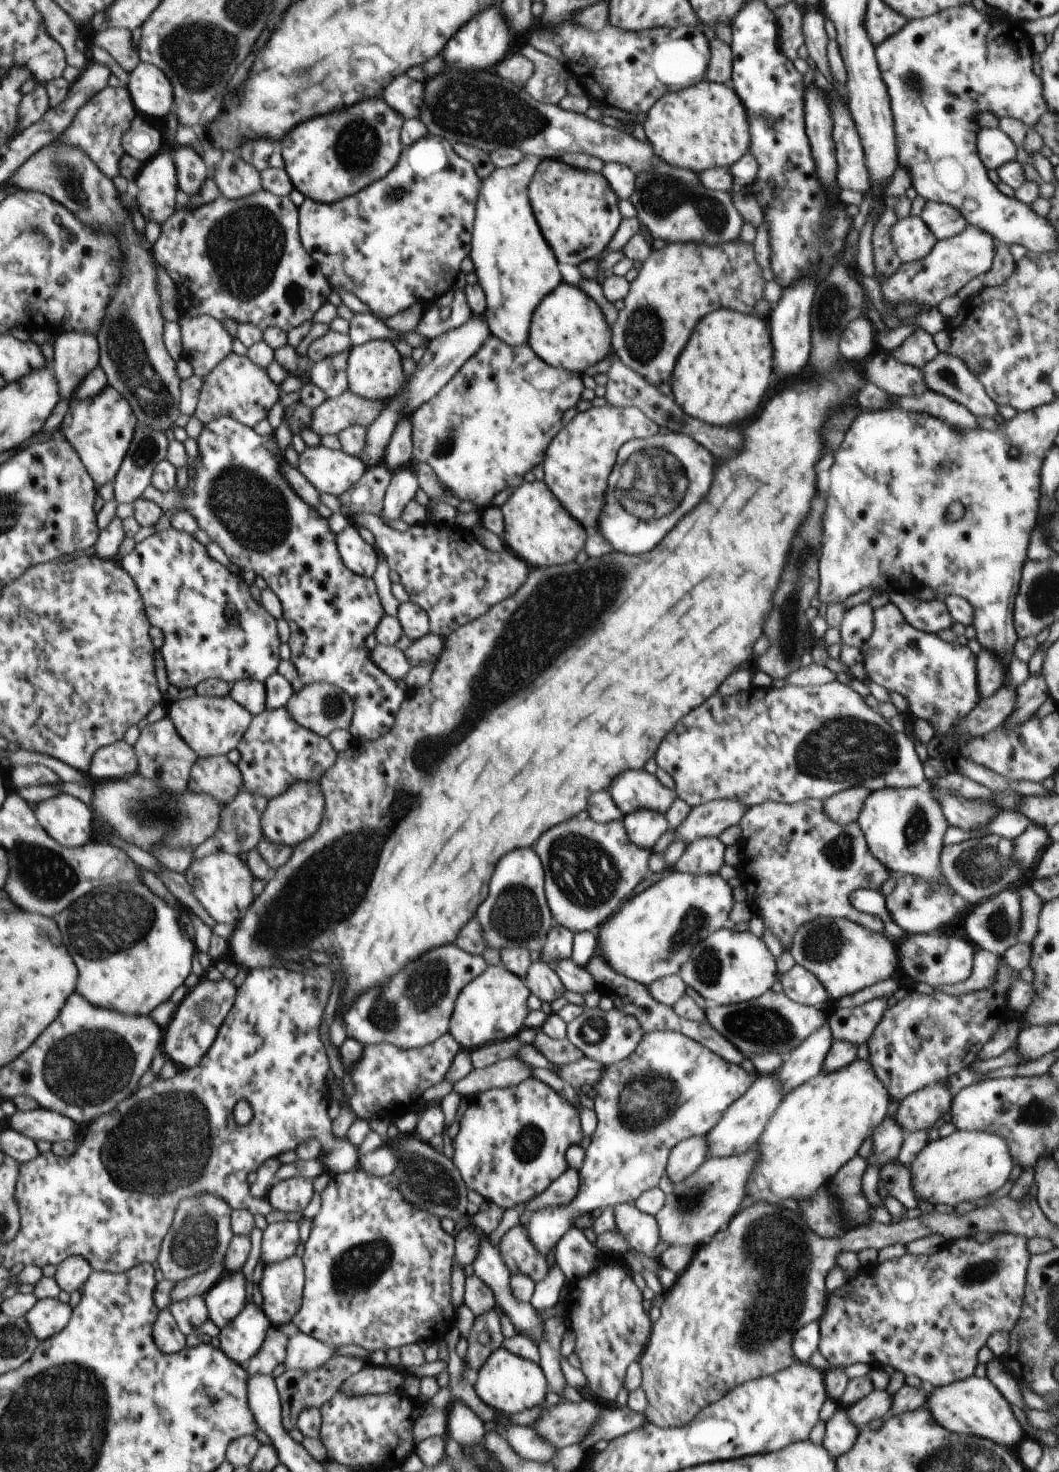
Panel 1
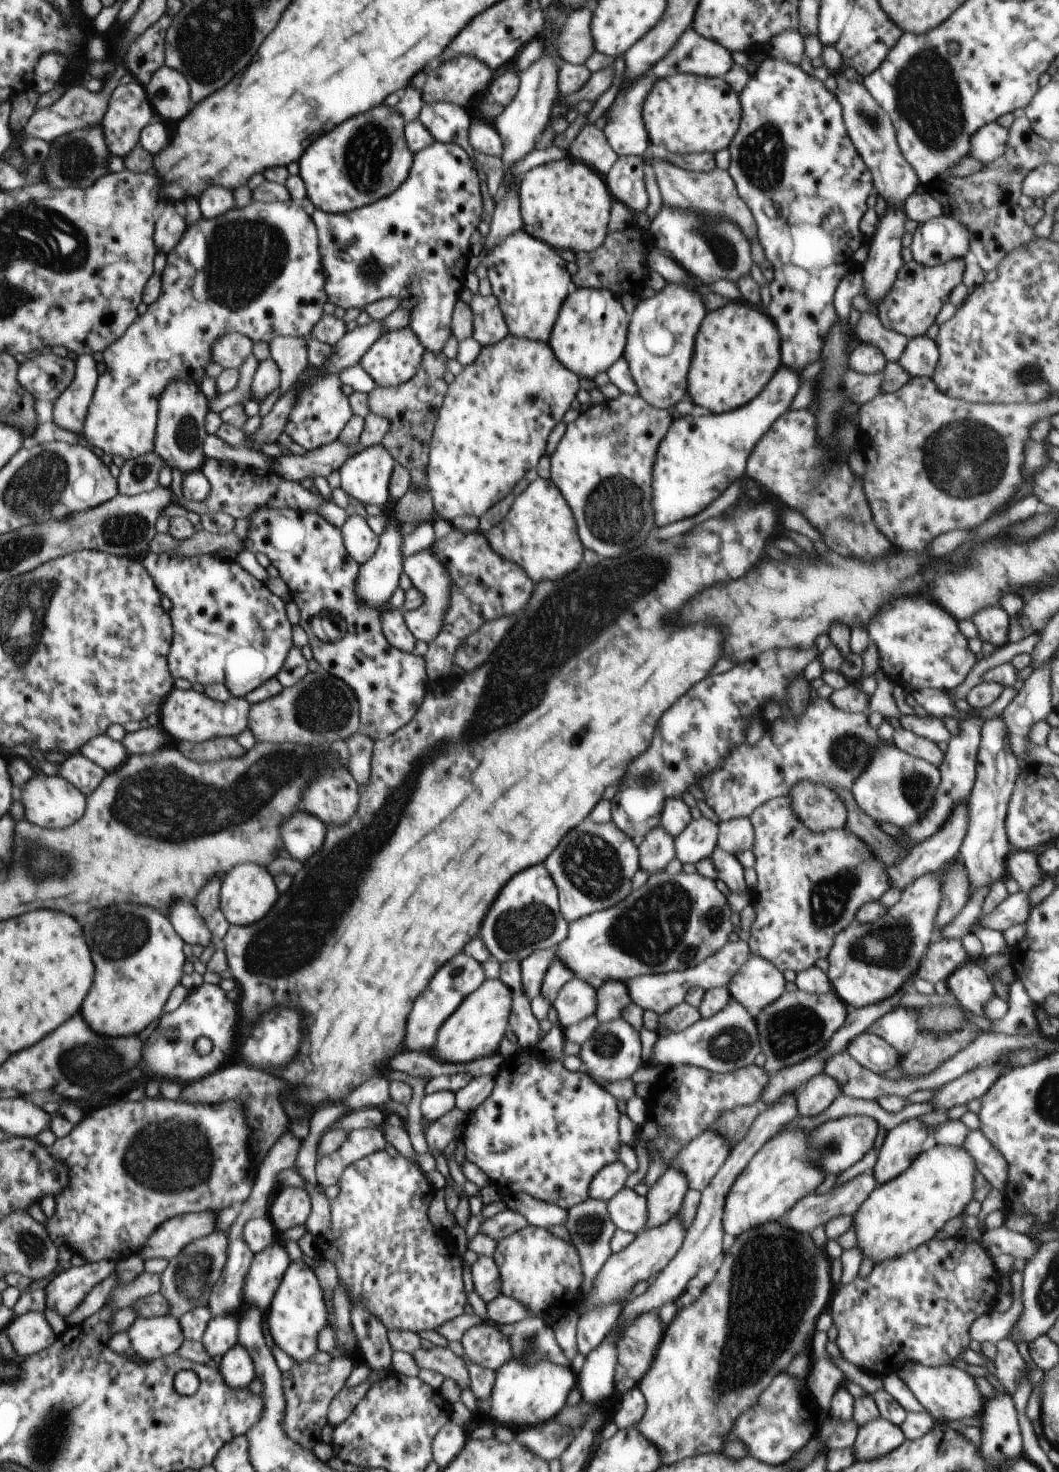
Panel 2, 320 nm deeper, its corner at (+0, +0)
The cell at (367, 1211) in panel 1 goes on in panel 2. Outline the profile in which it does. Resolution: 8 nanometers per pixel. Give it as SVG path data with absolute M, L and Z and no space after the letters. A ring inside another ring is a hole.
M378 1150L354 1162L354 1164L350 1164L341 1175L339 1187L340 1194L338 1194L337 1198L330 1201L331 1226L326 1233L315 1236L316 1238L313 1244L316 1246L318 1258L329 1260L335 1264L338 1272L338 1284L342 1284L342 1286L348 1290L350 1306L362 1304L362 1306L384 1326L387 1332L402 1330L420 1334L422 1331L436 1330L436 1328L446 1322L465 1314L464 1308L467 1303L467 1297L462 1279L463 1262L456 1254L455 1244L451 1234L446 1230L436 1228L436 1226L430 1222L430 1218L428 1218L428 1208L430 1207L430 1202L434 1199L436 1191L430 1182L428 1182L426 1174L422 1173L410 1158L406 1158L406 1156L402 1156L402 1154L399 1154L397 1157L392 1157L385 1151Z

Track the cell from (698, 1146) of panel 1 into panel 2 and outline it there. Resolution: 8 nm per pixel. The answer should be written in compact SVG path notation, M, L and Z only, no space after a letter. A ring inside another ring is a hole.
M670 1165L646 1194L646 1230L666 1224L672 1216L679 1214L686 1190L689 1190L686 1176L678 1168Z

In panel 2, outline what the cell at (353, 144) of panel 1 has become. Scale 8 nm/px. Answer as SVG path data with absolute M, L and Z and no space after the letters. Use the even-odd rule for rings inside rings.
M382 104L318 138L298 160L299 176L314 207L341 214L390 196L408 178L413 164L413 153L405 140L405 126L406 120L394 108Z

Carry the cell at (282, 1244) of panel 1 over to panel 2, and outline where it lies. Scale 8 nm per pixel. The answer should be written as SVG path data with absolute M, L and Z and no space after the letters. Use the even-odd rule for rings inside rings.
M273 1243L256 1256L244 1280L243 1301L265 1314L291 1260L284 1246Z

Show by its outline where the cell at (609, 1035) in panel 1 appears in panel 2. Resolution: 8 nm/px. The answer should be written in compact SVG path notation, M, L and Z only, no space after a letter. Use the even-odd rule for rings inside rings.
M616 1018L610 1022L599 1022L590 1038L581 1045L579 1058L583 1070L598 1085L606 1082L627 1080L642 1066L642 1044L639 1033L626 1020Z

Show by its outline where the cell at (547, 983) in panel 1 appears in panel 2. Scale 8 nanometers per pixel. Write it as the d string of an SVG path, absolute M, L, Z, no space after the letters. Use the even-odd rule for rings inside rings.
M575 977L566 982L558 992L556 1000L551 1003L558 1013L559 1025L562 1029L578 1024L580 1020L596 1013L596 989L586 980Z

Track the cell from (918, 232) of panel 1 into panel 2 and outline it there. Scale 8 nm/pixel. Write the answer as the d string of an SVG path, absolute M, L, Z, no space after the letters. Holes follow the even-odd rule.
M944 214L940 218L934 218L931 222L919 224L913 234L909 250L915 262L926 267L934 267L938 264L945 264L954 258L970 257L969 237L970 232L964 223Z

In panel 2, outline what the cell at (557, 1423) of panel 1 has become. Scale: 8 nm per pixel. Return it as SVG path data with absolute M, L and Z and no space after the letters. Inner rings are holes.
M418 1348L413 1355L414 1361L419 1368L429 1369L439 1374L443 1378L453 1379L458 1387L463 1391L470 1388L470 1378L464 1357L459 1358L450 1348Z

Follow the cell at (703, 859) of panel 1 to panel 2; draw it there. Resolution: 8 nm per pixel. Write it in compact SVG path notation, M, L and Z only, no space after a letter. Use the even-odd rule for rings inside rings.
M718 846L714 848L714 852L708 856L718 872L718 879L724 882L730 891L748 891L752 894L752 889L748 889L746 886L746 880L744 880L744 868L742 864L738 862L734 855L721 850Z

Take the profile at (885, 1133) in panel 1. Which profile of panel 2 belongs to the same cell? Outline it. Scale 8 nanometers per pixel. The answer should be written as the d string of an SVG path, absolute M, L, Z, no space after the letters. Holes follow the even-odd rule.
M859 1174L854 1178L848 1180L845 1184L840 1186L834 1186L831 1190L828 1190L825 1194L808 1194L806 1198L802 1198L795 1206L792 1206L782 1222L786 1228L790 1230L796 1230L800 1234L810 1233L819 1226L828 1223L828 1220L835 1218L836 1216L849 1215L853 1217L855 1213L861 1209L862 1204L866 1201L866 1198L872 1194L877 1188L878 1182L874 1177L874 1174Z

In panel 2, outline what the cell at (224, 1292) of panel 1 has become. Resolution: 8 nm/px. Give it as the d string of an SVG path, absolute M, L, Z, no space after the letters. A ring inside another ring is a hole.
M233 1314L214 1316L203 1335L204 1350L211 1357L223 1356L238 1343L239 1321Z

